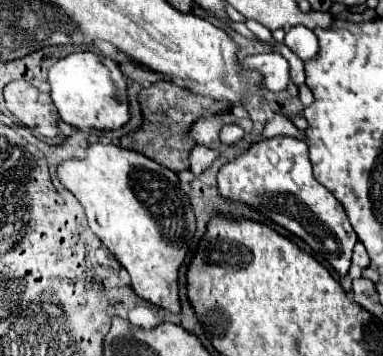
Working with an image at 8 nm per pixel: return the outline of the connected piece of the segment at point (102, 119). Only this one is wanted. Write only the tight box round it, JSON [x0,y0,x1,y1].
[47,52,129,130]

